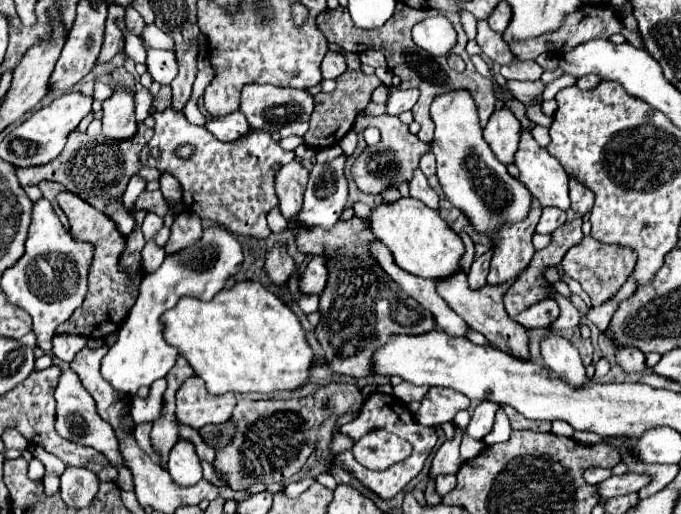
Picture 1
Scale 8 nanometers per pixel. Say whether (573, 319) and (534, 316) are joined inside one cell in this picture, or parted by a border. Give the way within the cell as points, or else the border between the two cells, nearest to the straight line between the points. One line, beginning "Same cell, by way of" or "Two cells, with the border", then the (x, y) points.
Two cells, with the border (549, 328), (551, 323), (553, 323), (560, 316), (560, 308), (558, 307), (558, 303), (556, 303), (554, 299), (550, 298)

